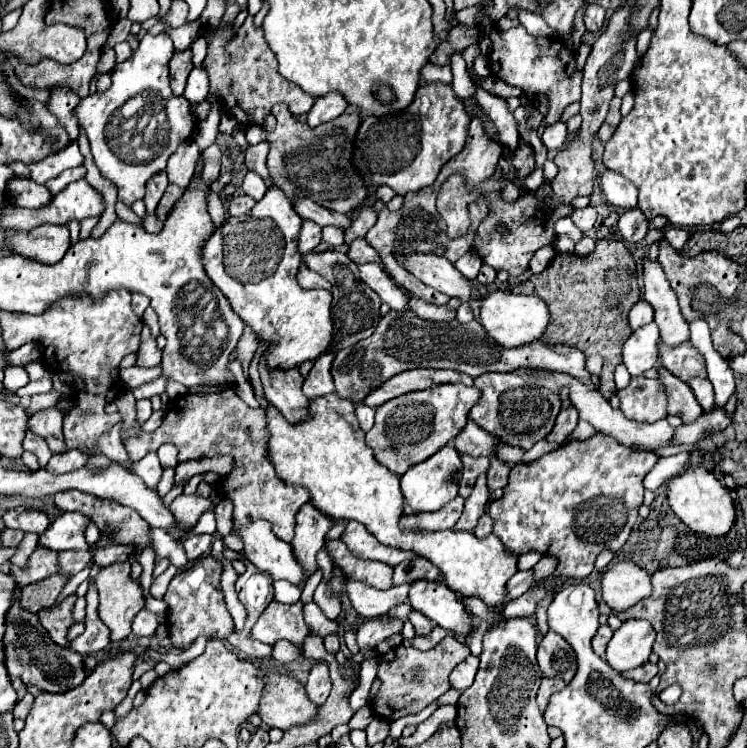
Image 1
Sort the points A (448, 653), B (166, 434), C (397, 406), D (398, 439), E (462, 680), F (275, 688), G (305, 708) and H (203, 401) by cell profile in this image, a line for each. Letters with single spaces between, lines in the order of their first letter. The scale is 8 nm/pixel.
A
B H
C D
E
F G

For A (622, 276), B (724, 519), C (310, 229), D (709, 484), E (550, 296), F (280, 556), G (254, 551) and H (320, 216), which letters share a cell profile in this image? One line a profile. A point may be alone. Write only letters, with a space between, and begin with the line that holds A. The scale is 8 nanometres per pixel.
A E
B D
C
F G
H

